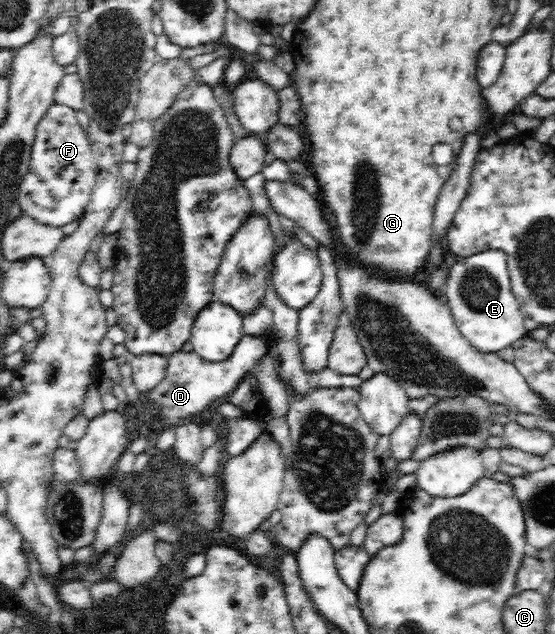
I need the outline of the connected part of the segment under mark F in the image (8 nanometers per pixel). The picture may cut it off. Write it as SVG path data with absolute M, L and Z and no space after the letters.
M54 102L38 123L28 173L19 185L21 213L38 223L54 227L79 221L91 202L94 179L96 166L90 140L76 119L76 110Z

